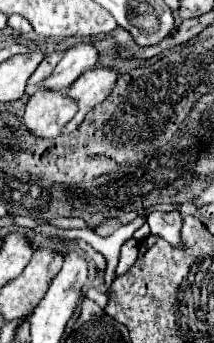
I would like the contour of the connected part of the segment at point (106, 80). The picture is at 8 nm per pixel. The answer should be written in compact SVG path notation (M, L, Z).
M92 68L88 72L84 72L80 78L76 78L72 82L72 86L66 90L66 94L78 104L78 112L64 126L62 134L74 132L80 126L80 122L84 120L84 116L110 94L116 80L118 80L118 74L112 68Z

